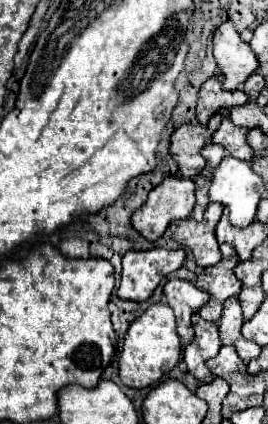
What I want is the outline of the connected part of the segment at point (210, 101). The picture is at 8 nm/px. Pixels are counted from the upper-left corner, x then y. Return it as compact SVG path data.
M210 77L200 93L198 93L198 105L196 105L196 115L198 115L198 121L202 125L208 125L210 117L214 113L218 113L222 107L238 107L238 105L244 105L248 99L246 99L246 93L244 91L226 91L222 87L222 81L220 77Z

